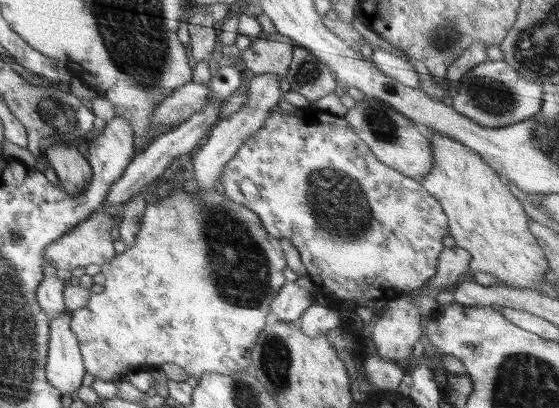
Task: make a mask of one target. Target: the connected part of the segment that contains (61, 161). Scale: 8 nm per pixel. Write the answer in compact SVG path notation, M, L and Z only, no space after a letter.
M56 145L46 149L47 159L56 171L58 184L64 188L66 195L76 197L90 184L91 164L78 148L67 145Z

